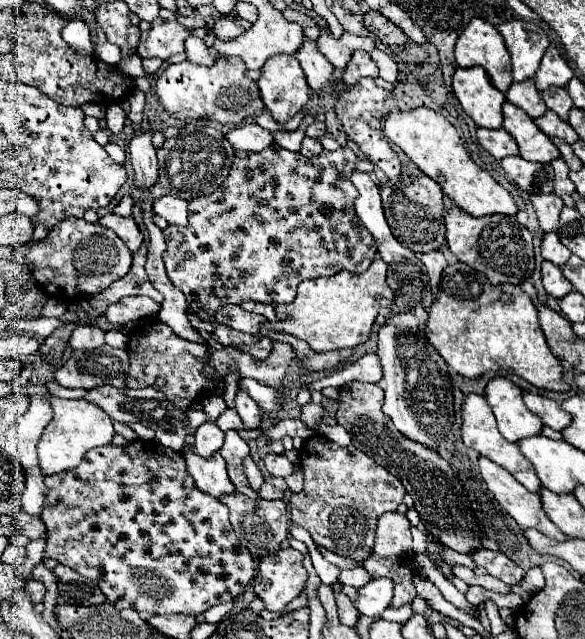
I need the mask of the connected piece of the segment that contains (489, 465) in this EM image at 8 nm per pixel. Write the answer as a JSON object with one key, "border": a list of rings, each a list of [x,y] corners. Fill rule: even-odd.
{"border":[[[479,458],[481,478],[485,480],[489,492],[495,496],[499,506],[519,522],[521,528],[535,528],[553,540],[565,540],[567,536],[545,516],[541,510],[539,494],[523,488],[505,468],[497,466],[489,458]]]}

